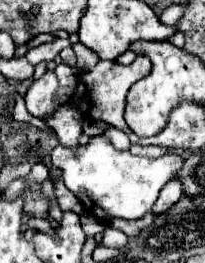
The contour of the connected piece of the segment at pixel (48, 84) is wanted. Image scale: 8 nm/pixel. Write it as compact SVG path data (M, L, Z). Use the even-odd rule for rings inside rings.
M48 69L40 79L32 81L24 95L28 113L34 117L54 115L62 107L62 103L58 103L58 91L60 91L58 77L54 71Z

